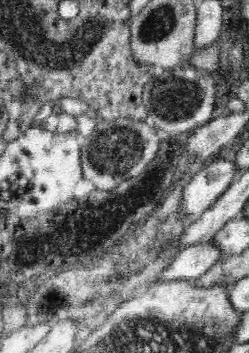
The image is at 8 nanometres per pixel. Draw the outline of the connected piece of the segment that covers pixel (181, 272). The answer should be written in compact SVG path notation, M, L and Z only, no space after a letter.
M215 239L183 246L175 258L160 272L159 277L161 279L199 278L224 255L221 245Z

